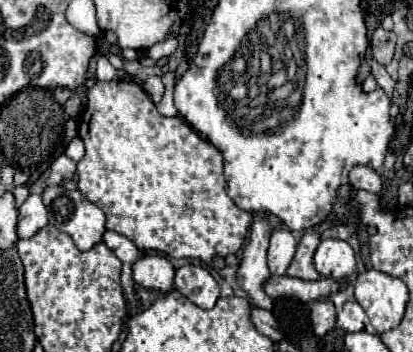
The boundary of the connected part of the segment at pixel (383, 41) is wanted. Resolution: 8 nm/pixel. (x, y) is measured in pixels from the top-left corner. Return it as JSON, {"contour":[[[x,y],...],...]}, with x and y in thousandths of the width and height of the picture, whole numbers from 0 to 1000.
{"contour":[[[925,77],[910,82],[901,105],[901,156],[920,185],[939,185],[954,162],[954,134],[959,134],[959,99],[954,88],[930,88]]]}

